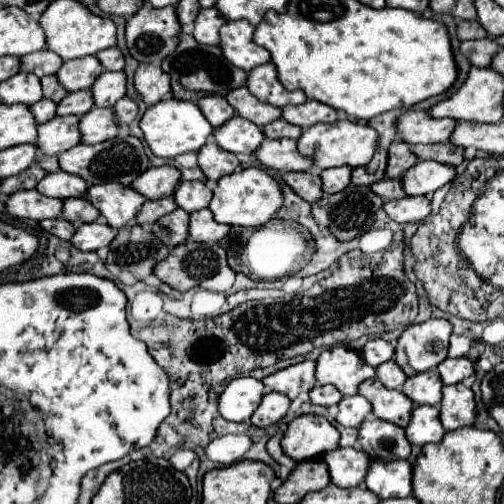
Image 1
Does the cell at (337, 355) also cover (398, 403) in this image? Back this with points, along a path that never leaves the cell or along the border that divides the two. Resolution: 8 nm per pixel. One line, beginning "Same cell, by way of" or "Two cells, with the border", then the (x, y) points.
Two cells, with the border (357, 395), (358, 386), (362, 382), (365, 382), (366, 380), (371, 380), (372, 378), (376, 377)

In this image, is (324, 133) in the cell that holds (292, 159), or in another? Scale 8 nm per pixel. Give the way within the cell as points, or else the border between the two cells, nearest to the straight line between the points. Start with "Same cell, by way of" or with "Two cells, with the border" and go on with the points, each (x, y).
Two cells, with the border (297, 141), (298, 150), (300, 151), (300, 154), (303, 154), (307, 157), (312, 157), (316, 170)

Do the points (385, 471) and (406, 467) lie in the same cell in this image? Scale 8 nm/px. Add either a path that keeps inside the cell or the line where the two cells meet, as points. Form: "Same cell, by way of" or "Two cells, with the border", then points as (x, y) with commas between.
Same cell, by way of (396, 478)

